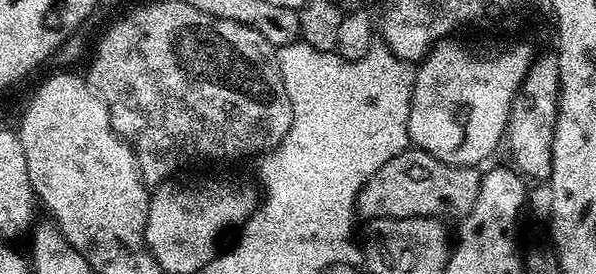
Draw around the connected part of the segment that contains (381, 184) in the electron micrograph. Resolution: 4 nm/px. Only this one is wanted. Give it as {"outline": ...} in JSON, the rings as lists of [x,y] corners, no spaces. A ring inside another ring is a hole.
{"outline":[[[408,148],[393,160],[381,164],[361,188],[355,201],[358,217],[372,218],[438,218],[463,220],[477,204],[480,171],[473,166],[454,166],[437,160],[424,150]]]}

